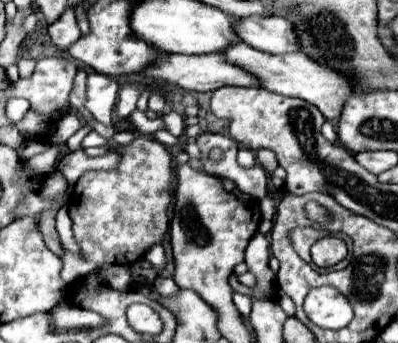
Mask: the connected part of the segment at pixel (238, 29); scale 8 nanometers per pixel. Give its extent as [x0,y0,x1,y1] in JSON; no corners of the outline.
[233,16,299,54]

